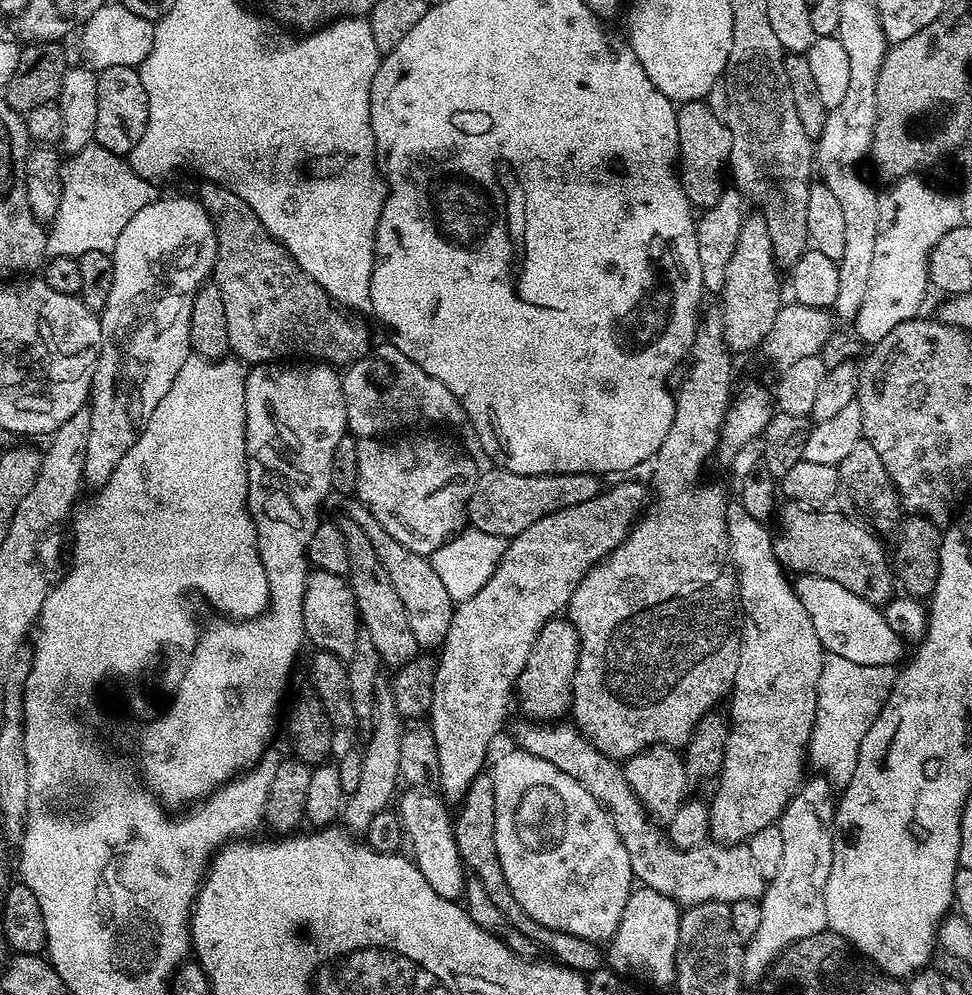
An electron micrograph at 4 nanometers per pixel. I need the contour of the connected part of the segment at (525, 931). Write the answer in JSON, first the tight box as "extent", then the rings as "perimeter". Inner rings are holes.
{"extent":[452,771,606,974],"perimeter":[[[487,771],[478,774],[470,786],[470,790],[465,794],[464,799],[459,801],[458,807],[454,812],[454,823],[452,829],[456,835],[456,845],[460,850],[460,856],[464,859],[467,871],[473,877],[481,880],[484,892],[498,910],[507,920],[518,929],[520,935],[533,945],[541,944],[544,948],[549,948],[553,952],[559,963],[575,968],[581,974],[591,974],[605,963],[606,956],[602,951],[601,945],[595,940],[583,940],[574,934],[566,934],[562,930],[554,930],[550,926],[542,926],[542,922],[536,922],[510,894],[510,886],[502,874],[502,866],[498,860],[498,846],[496,845],[496,803],[494,802],[494,782]]]}

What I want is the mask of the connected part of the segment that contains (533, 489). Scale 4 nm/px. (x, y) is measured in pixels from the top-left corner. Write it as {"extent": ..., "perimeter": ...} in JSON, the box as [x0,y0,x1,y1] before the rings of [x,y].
{"extent":[466,466,602,538],"perimeter":[[[499,466],[493,469],[493,472],[479,473],[476,490],[468,503],[466,520],[471,527],[495,536],[511,538],[522,534],[522,530],[534,526],[534,522],[563,508],[590,502],[602,491],[601,477],[594,472],[527,476],[507,472]]]}

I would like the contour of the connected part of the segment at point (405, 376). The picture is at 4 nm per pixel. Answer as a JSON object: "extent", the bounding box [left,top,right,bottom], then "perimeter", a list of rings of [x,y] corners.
{"extent":[342,342,465,438],"perimeter":[[[391,342],[377,347],[375,351],[360,360],[347,365],[342,376],[344,401],[346,402],[346,418],[348,432],[357,438],[380,438],[385,434],[396,434],[407,424],[420,424],[423,420],[433,420],[436,424],[456,424],[465,419],[462,406],[438,382],[438,378],[430,378],[422,366],[410,362],[402,350],[398,350]]]}

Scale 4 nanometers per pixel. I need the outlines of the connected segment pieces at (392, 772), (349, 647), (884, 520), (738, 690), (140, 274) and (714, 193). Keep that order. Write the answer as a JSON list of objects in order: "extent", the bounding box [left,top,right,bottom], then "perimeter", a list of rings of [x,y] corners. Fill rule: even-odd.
[{"extent":[342,687,402,834],"perimeter":[[[377,687],[376,707],[372,710],[372,718],[374,729],[376,728],[376,733],[372,736],[372,748],[363,749],[362,778],[359,779],[358,790],[354,790],[353,793],[346,796],[342,809],[342,820],[345,820],[343,823],[346,825],[347,831],[353,834],[367,833],[374,814],[378,814],[381,809],[387,808],[393,803],[392,791],[395,790],[396,784],[401,783],[398,746],[400,745],[402,721],[396,709],[391,687]]]},{"extent":[302,568,362,662],"perimeter":[[[317,568],[307,573],[302,589],[304,635],[313,640],[321,652],[334,654],[345,662],[352,659],[362,625],[356,610],[356,599],[345,577]]]},{"extent":[834,438,902,541],"perimeter":[[[861,438],[850,449],[850,454],[842,458],[838,467],[840,473],[834,504],[840,515],[854,522],[854,526],[862,526],[866,534],[878,541],[895,541],[900,534],[902,505],[890,474],[886,474],[886,466],[882,466],[882,457],[878,455],[878,450],[874,450],[868,440]]]},{"extent":[708,502,826,844],"perimeter":[[[732,502],[728,505],[726,514],[726,526],[728,527],[728,546],[730,549],[730,559],[736,569],[736,583],[740,586],[740,606],[742,609],[742,631],[740,633],[740,661],[738,662],[738,674],[732,683],[730,701],[732,700],[732,712],[730,711],[730,723],[728,725],[728,741],[726,742],[726,754],[720,767],[718,783],[715,785],[716,794],[708,804],[708,831],[711,839],[717,844],[743,844],[758,830],[765,826],[777,823],[781,814],[786,810],[786,806],[791,802],[796,794],[796,789],[802,783],[802,777],[806,769],[806,753],[808,750],[808,740],[812,737],[812,723],[816,717],[816,687],[818,678],[822,674],[824,657],[826,655],[822,642],[814,630],[814,622],[810,622],[810,614],[806,614],[806,606],[798,598],[793,581],[787,580],[786,569],[783,564],[778,562],[774,554],[772,545],[774,536],[767,523],[750,518],[746,510],[738,502]]]},{"extent":[84,196,216,486],"perimeter":[[[184,196],[178,197],[177,200],[157,198],[151,204],[142,206],[142,210],[138,210],[138,214],[134,214],[134,218],[130,218],[130,222],[126,222],[126,227],[122,229],[122,234],[118,234],[118,242],[110,255],[113,262],[113,285],[110,286],[109,297],[106,298],[103,311],[99,313],[100,325],[102,326],[102,350],[98,358],[96,373],[92,379],[90,446],[88,447],[86,470],[84,471],[85,481],[89,485],[93,484],[93,486],[104,484],[110,478],[110,474],[114,474],[114,466],[118,466],[118,462],[122,462],[122,454],[126,454],[126,450],[130,450],[130,446],[134,446],[138,429],[146,426],[150,414],[154,414],[154,406],[158,406],[158,402],[162,402],[162,398],[166,398],[166,390],[170,390],[170,386],[174,386],[174,378],[178,378],[178,370],[182,370],[182,362],[186,362],[186,358],[192,352],[190,346],[190,310],[194,306],[196,292],[200,289],[201,284],[213,275],[216,266],[214,217],[205,210],[199,199],[187,200]]]},{"extent":[676,100,730,210],"perimeter":[[[691,100],[676,108],[678,122],[678,175],[680,185],[693,209],[703,210],[714,206],[722,198],[726,187],[726,169],[730,158],[730,130],[727,123],[704,100]]]}]

